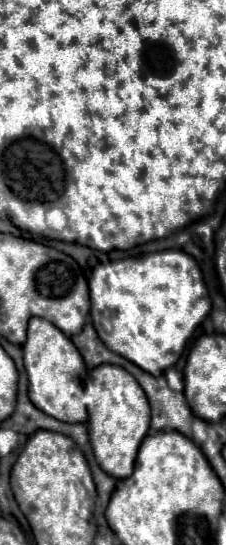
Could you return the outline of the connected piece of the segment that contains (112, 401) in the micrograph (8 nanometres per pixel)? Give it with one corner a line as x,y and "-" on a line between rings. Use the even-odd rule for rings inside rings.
101,364
93,368
87,376
85,398
89,412
89,440
99,466
113,478
129,478
133,474
139,444
147,436
151,420
151,408
143,388
121,366

